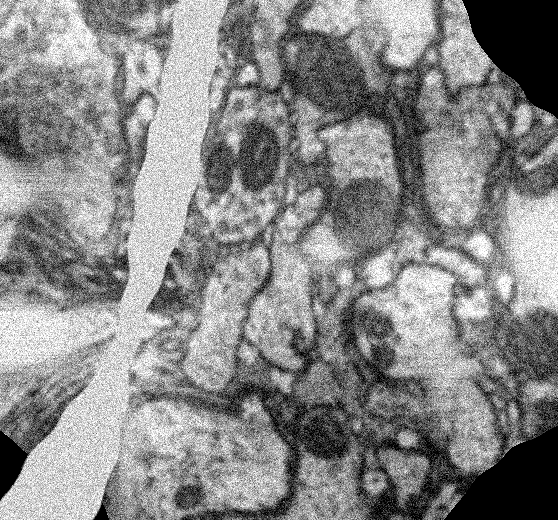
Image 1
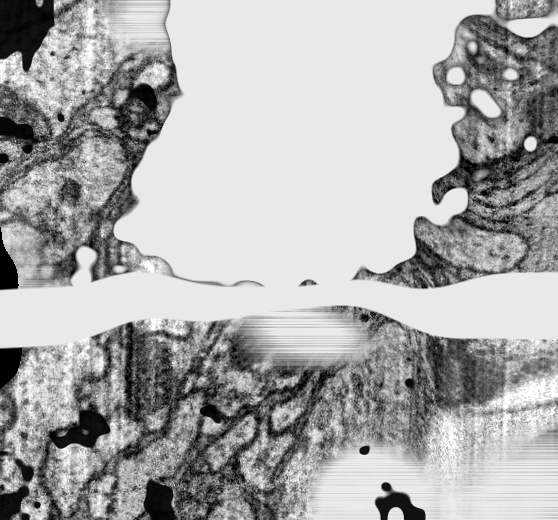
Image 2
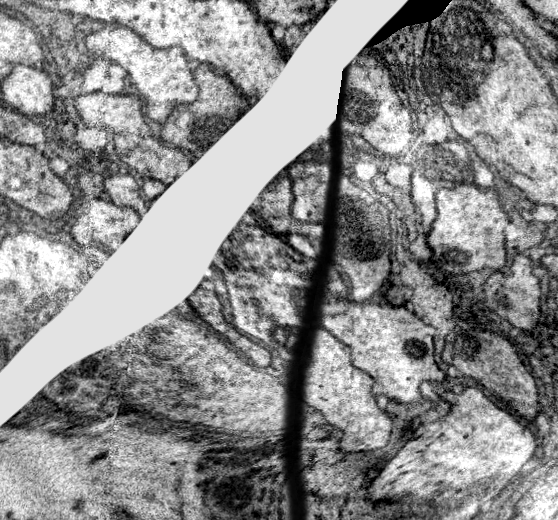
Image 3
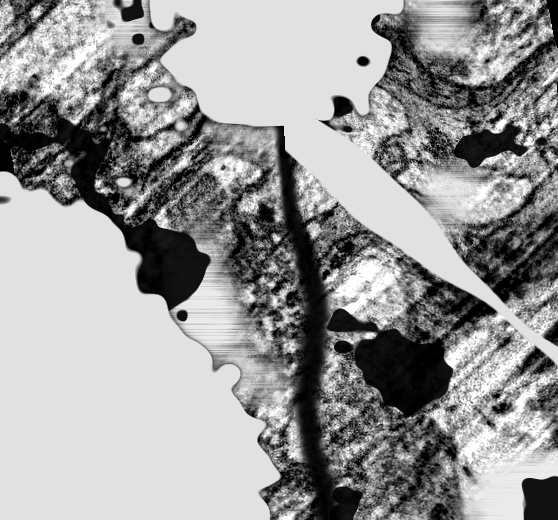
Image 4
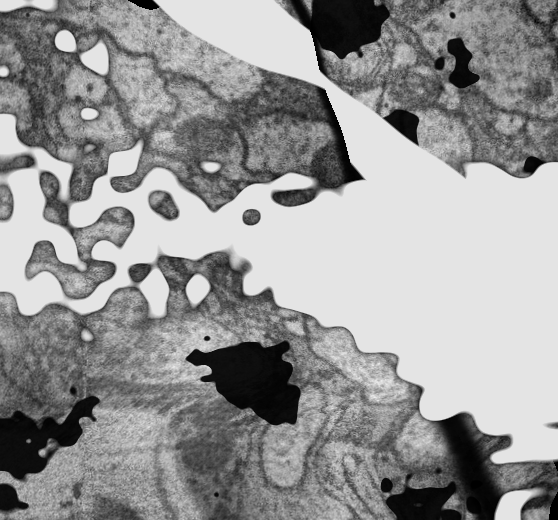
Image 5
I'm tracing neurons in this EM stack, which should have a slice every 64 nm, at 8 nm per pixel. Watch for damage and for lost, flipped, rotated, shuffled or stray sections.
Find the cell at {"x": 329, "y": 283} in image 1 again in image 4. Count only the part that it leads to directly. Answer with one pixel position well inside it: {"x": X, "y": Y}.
{"x": 254, "y": 138}

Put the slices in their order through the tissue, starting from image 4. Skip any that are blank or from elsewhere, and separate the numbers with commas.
4, 3, 5, 2, 1

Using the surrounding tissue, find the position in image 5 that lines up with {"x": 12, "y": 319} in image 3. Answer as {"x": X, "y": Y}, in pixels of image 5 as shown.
{"x": 9, "y": 336}

